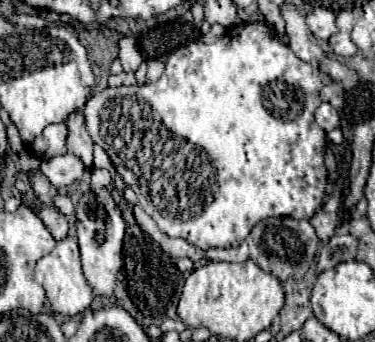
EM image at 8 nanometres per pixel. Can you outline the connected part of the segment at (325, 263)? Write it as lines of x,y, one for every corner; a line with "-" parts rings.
334,235
328,245
320,249
320,257
316,263
316,273
322,273
330,267
336,267
342,261
350,261
356,257
356,239
352,235

